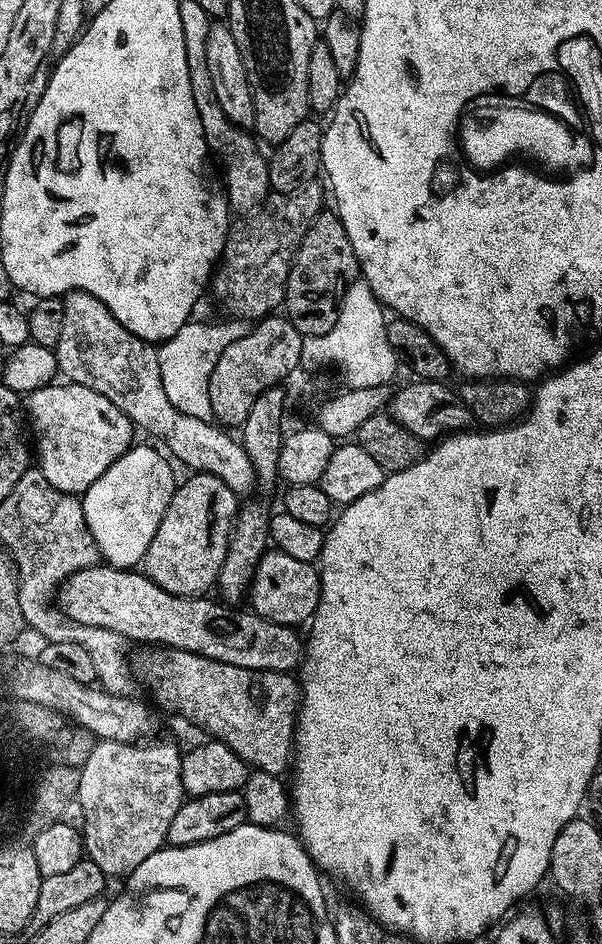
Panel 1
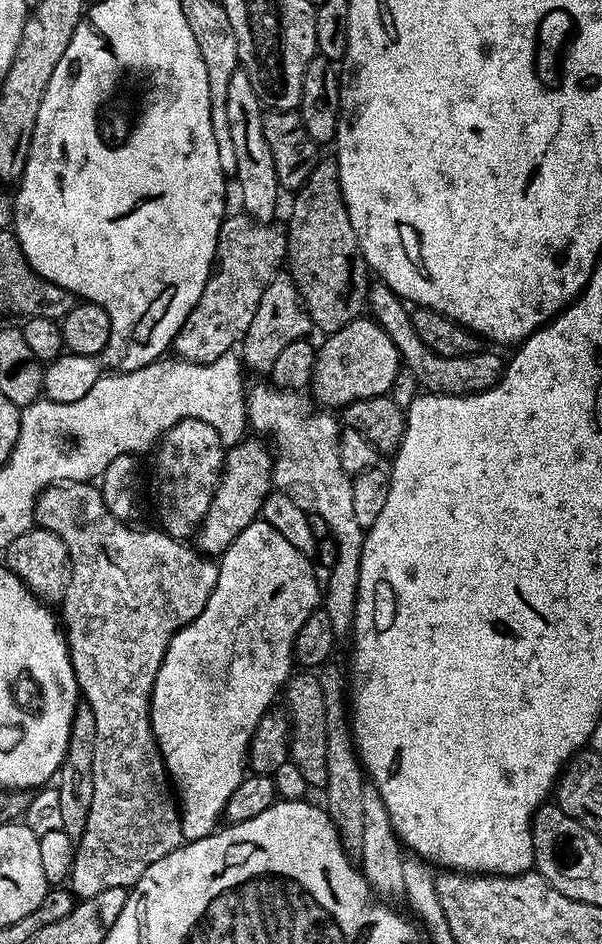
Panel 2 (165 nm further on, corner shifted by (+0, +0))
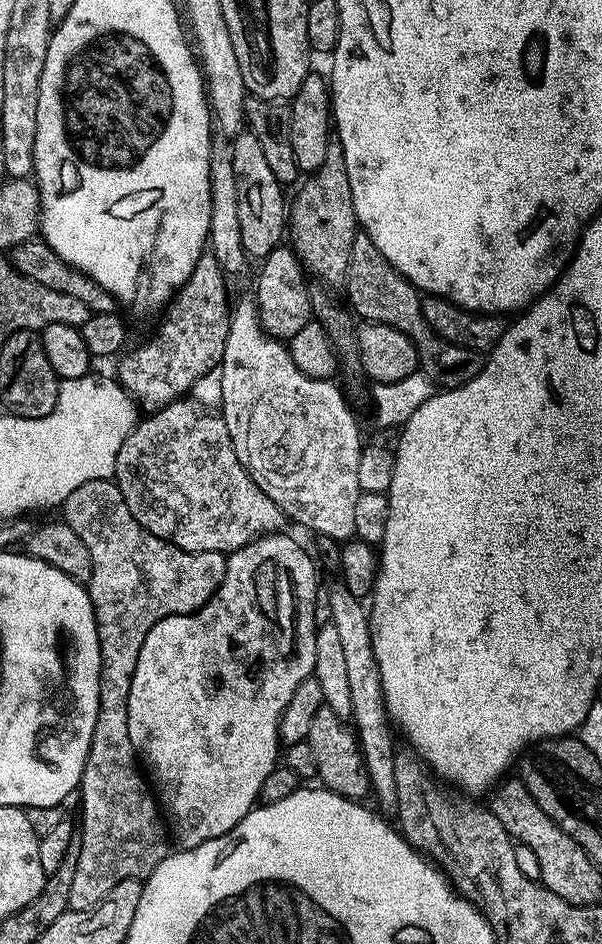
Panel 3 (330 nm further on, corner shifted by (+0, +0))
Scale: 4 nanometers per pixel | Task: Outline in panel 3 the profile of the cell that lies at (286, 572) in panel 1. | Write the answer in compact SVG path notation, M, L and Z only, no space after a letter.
M273 534L271 536L261 536L253 540L252 543L242 546L237 552L231 553L231 555L227 557L228 565L226 566L226 574L222 578L222 582L218 586L218 590L215 594L213 594L197 612L190 612L186 616L167 616L158 622L154 622L154 626L150 626L150 634L146 634L146 642L142 642L142 650L138 654L138 666L134 666L134 678L130 682L130 698L128 699L128 733L130 734L130 742L136 748L136 755L142 761L146 772L146 767L148 767L149 773L147 772L147 775L154 785L154 795L158 801L158 807L162 813L163 819L166 821L167 827L170 829L171 839L175 841L175 843L177 840L177 842L180 843L177 845L179 845L181 849L197 848L198 846L202 846L202 842L213 840L222 834L226 834L230 830L234 830L234 826L238 826L238 822L242 822L242 818L246 818L246 814L257 807L260 791L262 790L262 782L266 782L266 778L270 778L270 774L277 768L278 761L282 756L282 745L280 743L280 719L282 718L282 714L290 702L290 697L294 695L294 690L298 690L298 682L302 682L308 676L313 675L315 670L315 636L318 625L314 618L314 608L315 592L318 587L318 581L316 581L318 564L310 555L309 549L307 552L298 541L291 540L290 537L284 535L285 534Z

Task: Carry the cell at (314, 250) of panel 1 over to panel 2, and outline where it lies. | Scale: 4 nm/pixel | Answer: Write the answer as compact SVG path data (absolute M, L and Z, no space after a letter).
M324 158L317 163L316 171L313 172L310 179L306 181L295 193L296 201L292 204L292 217L286 223L286 235L288 237L288 255L286 257L287 267L290 269L290 275L296 281L296 289L300 292L300 299L304 302L304 309L308 311L308 317L312 320L313 325L317 329L321 328L324 334L331 334L337 332L342 326L346 326L350 322L361 319L365 315L366 305L368 303L368 289L370 287L370 269L368 263L364 261L364 254L360 250L360 243L354 234L354 226L350 222L350 214L348 207L344 205L344 192L340 188L340 181L338 179L338 169L336 167L335 159Z

